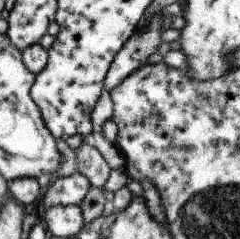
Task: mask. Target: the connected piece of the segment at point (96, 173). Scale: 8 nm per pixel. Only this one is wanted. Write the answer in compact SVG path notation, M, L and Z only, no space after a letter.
M84 140L74 149L77 174L84 175L93 187L101 188L108 178L110 169L95 147Z

